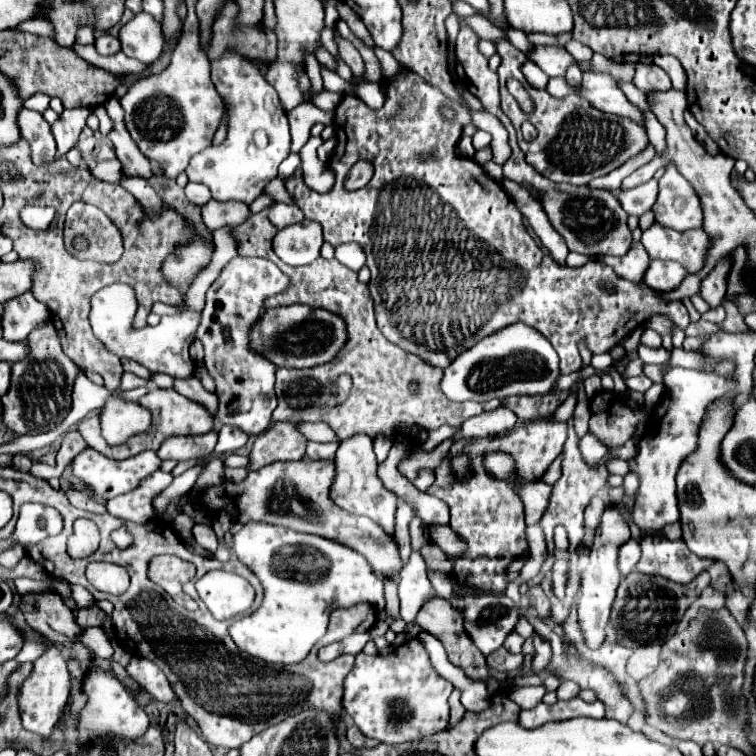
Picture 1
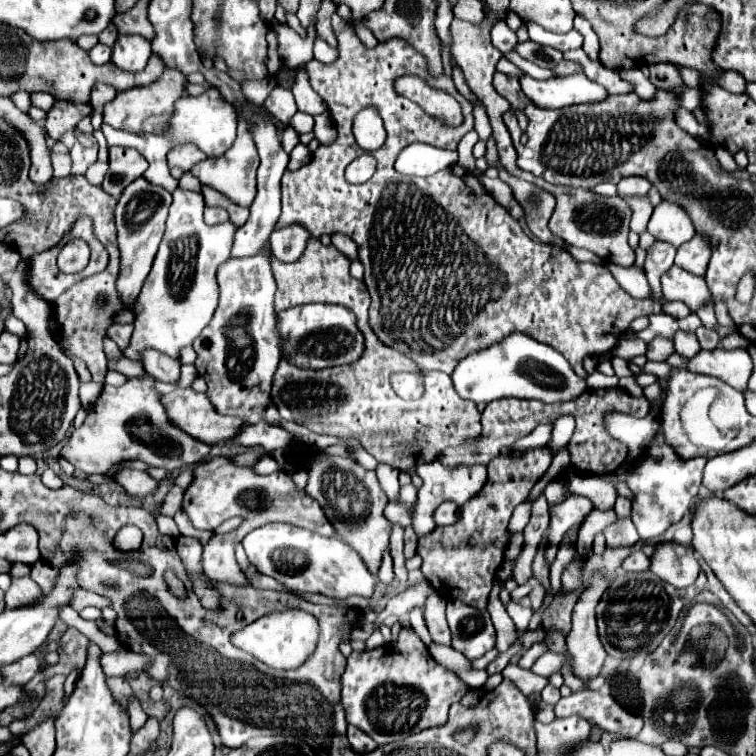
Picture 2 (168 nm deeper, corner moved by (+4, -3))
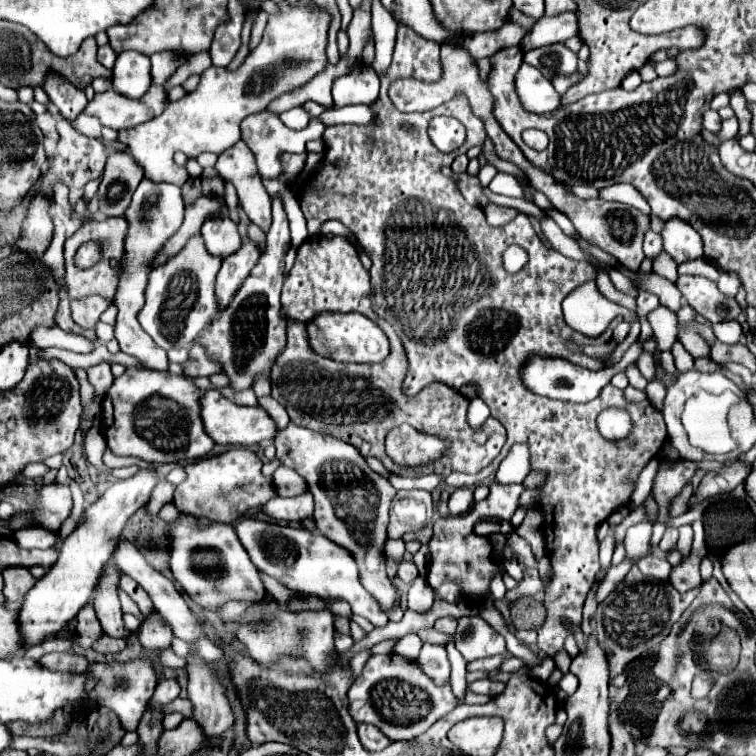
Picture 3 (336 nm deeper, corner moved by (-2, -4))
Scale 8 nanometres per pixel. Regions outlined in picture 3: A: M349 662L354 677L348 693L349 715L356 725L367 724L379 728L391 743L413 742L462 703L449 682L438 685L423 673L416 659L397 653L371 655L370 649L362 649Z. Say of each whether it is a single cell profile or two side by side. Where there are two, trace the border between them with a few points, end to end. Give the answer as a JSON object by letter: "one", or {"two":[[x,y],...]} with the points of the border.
{"A":{"two":[[371,655],[364,662],[362,670],[354,679]]}}

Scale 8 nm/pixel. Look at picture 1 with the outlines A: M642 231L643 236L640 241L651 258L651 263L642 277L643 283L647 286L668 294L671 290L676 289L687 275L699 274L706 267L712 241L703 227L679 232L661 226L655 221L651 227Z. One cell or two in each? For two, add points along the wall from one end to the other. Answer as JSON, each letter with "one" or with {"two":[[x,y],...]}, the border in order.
{"A":{"two":[[651,259],[676,261],[688,274]]}}

